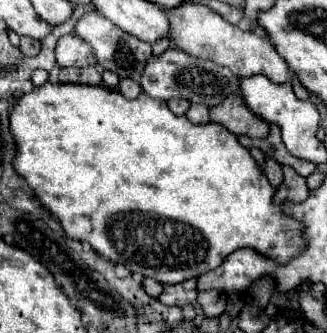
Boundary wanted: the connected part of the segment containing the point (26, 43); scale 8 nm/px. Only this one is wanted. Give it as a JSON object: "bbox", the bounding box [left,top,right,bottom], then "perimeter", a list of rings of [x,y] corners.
{"bbox":[19,38,41,58],"perimeter":[[[21,38],[21,42],[19,42],[19,50],[21,50],[25,56],[33,58],[33,56],[39,54],[39,50],[41,50],[41,42],[39,42],[39,40],[31,40],[31,38]]]}

